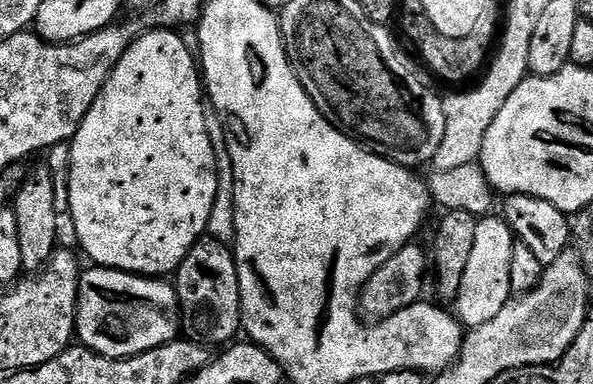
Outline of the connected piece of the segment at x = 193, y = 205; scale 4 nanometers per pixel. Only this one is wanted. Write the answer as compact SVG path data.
M148 30L139 36L126 50L126 54L114 66L106 86L98 94L94 106L82 118L82 126L70 141L72 153L68 156L68 211L72 224L76 227L76 236L80 239L79 251L92 259L93 265L102 268L116 268L120 272L130 272L149 278L168 278L190 254L192 247L205 235L210 222L210 210L214 210L214 198L218 198L218 186L222 179L220 168L216 165L216 148L212 145L212 136L208 133L208 116L204 113L206 96L202 83L202 73L197 57L186 50L181 33L176 30Z

